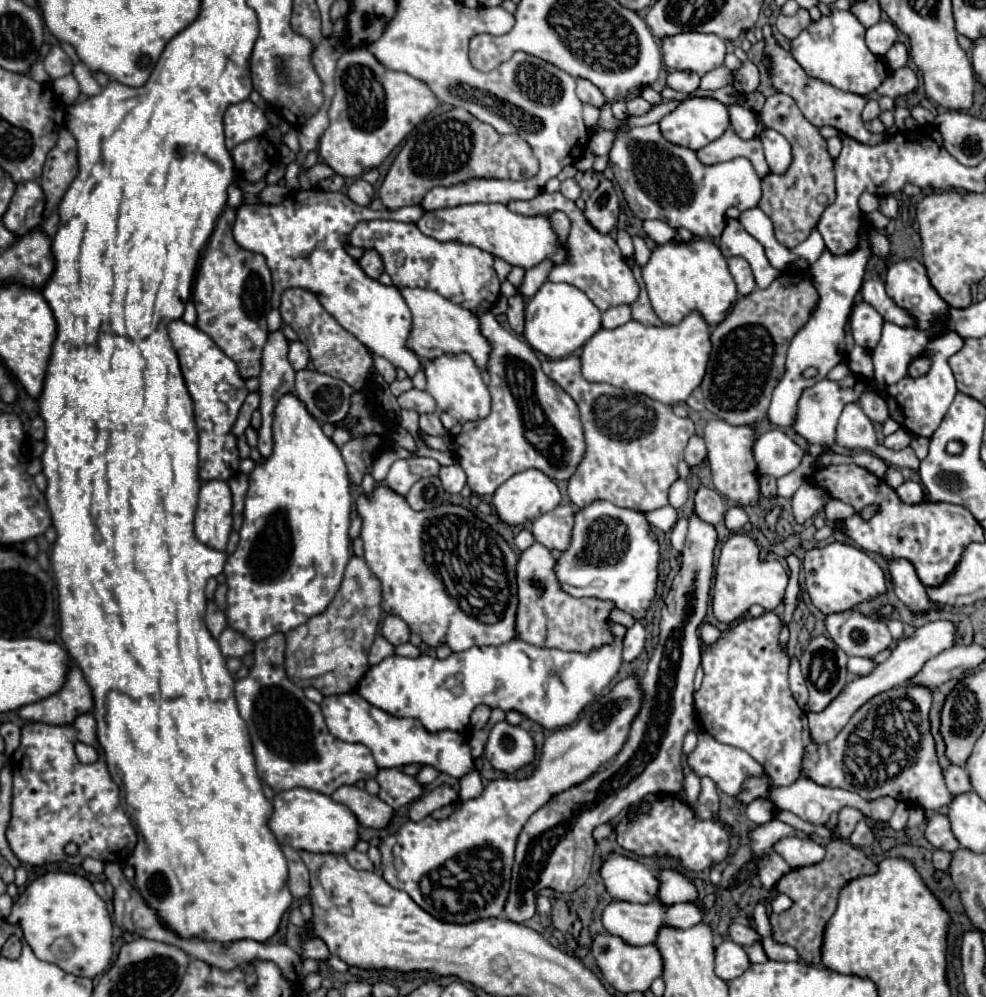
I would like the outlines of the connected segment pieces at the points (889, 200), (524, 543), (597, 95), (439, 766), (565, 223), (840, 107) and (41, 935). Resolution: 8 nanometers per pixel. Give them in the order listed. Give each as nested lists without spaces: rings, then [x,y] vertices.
[[[887,195],[887,197],[881,197],[879,201],[879,211],[889,217],[889,219],[895,219],[897,217],[897,201],[893,195]]]
[[[523,529],[523,531],[515,537],[515,545],[517,545],[517,549],[519,549],[519,551],[529,549],[533,543],[535,543],[535,539],[533,539],[531,531],[527,531],[527,529]]]
[[[577,77],[577,97],[595,107],[601,107],[601,103],[605,103],[603,93],[589,79],[583,79],[583,77]]]
[[[357,693],[325,697],[321,703],[321,711],[331,735],[347,743],[361,743],[369,747],[379,769],[393,769],[393,767],[417,763],[417,765],[431,765],[439,773],[447,773],[455,779],[463,777],[473,769],[469,739],[457,731],[447,729],[447,731],[431,733],[421,725],[421,721],[393,717],[381,711],[379,707],[373,707],[371,703],[361,699],[361,695]]]
[[[553,213],[551,215],[551,225],[553,225],[553,231],[555,231],[557,241],[559,241],[557,245],[563,247],[563,243],[567,241],[567,235],[569,235],[569,227],[571,227],[569,217],[565,213]]]
[[[765,25],[763,27],[763,35],[765,35],[765,49],[763,49],[763,65],[767,67],[769,71],[769,79],[771,79],[771,85],[775,91],[779,93],[785,93],[785,95],[791,95],[795,99],[795,103],[799,105],[801,113],[817,127],[823,127],[823,125],[831,125],[835,129],[839,129],[841,133],[845,133],[847,137],[859,141],[859,143],[865,143],[865,145],[879,145],[885,141],[885,135],[873,135],[865,129],[863,121],[861,121],[861,111],[867,103],[865,97],[861,95],[853,95],[853,93],[845,93],[821,79],[815,79],[815,77],[809,77],[801,65],[791,57],[789,51],[785,51],[773,37],[771,33],[771,27]]]
[[[63,871],[45,873],[25,887],[19,903],[25,905],[25,915],[19,921],[25,941],[41,961],[89,979],[109,967],[113,957],[113,923],[105,901],[86,877]]]

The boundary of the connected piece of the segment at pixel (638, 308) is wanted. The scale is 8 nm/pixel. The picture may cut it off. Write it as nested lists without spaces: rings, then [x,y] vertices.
[[[635,265],[633,273],[635,273],[635,279],[637,279],[639,289],[641,289],[637,301],[631,305],[633,319],[639,321],[639,323],[643,323],[643,325],[661,325],[661,319],[655,315],[655,311],[653,311],[653,307],[651,307],[651,303],[649,303],[649,297],[647,297],[647,291],[645,291],[645,283],[643,283],[639,265]]]

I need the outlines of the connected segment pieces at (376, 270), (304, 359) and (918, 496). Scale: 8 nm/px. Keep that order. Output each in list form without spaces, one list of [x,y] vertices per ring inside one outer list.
[[[365,251],[365,255],[359,259],[359,265],[365,271],[365,275],[371,279],[379,279],[379,275],[383,273],[381,257],[375,251]]]
[[[301,341],[289,343],[289,361],[291,361],[295,371],[307,369],[307,365],[309,365],[309,351],[307,351],[307,347]]]
[[[903,481],[903,483],[897,487],[897,495],[901,497],[903,503],[909,503],[909,505],[921,503],[923,497],[925,497],[921,483],[915,483],[915,481]]]

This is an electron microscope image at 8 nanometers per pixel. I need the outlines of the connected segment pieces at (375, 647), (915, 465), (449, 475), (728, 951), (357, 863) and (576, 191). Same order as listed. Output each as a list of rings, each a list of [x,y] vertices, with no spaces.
[[[377,635],[371,649],[369,649],[369,665],[377,665],[381,659],[385,659],[385,657],[389,657],[393,653],[395,653],[395,647],[385,637]]]
[[[905,447],[901,451],[895,453],[895,467],[907,467],[907,469],[913,469],[913,471],[919,471],[919,459],[915,455],[915,451],[911,447]]]
[[[453,463],[449,467],[441,467],[439,479],[441,479],[447,493],[459,493],[467,483],[467,475],[461,469],[461,465],[457,465],[457,463]]]
[[[729,939],[723,941],[715,949],[715,975],[723,981],[731,981],[731,979],[743,975],[749,965],[751,963],[749,963],[743,947]]]
[[[349,851],[345,857],[347,857],[347,861],[349,861],[355,869],[365,869],[365,871],[373,871],[373,869],[375,869],[375,867],[373,867],[373,863],[371,863],[371,859],[367,857],[367,853]]]
[[[565,179],[565,181],[561,183],[561,193],[563,193],[567,199],[575,201],[575,199],[581,195],[581,187],[577,185],[575,179]]]

